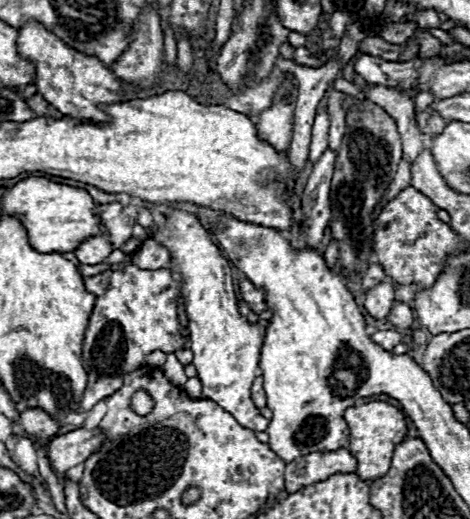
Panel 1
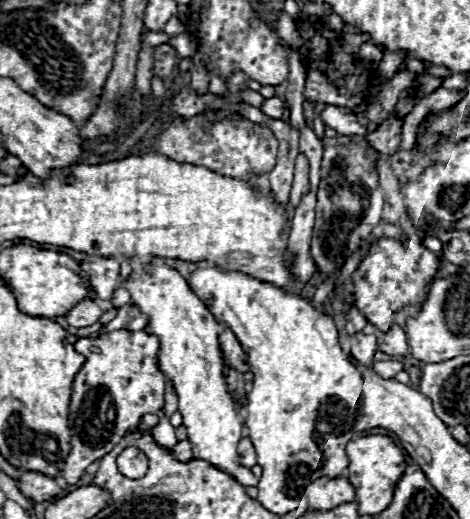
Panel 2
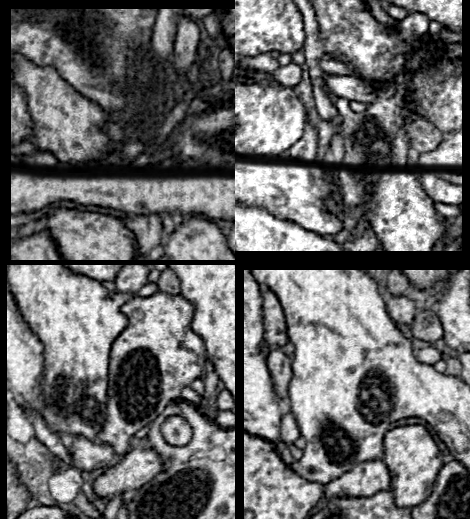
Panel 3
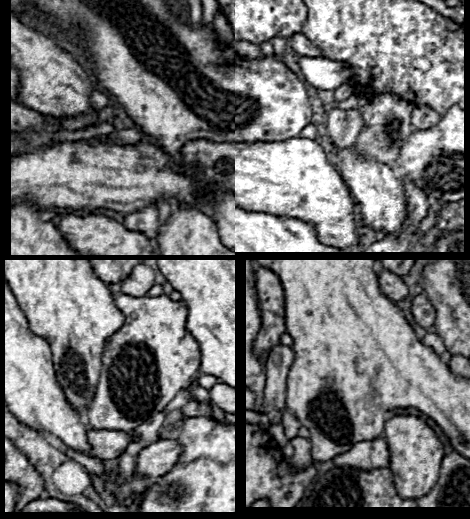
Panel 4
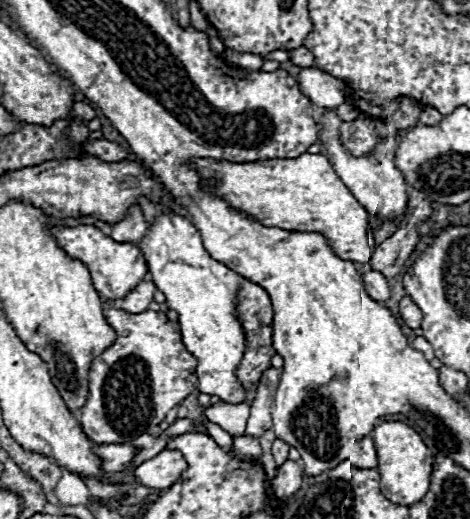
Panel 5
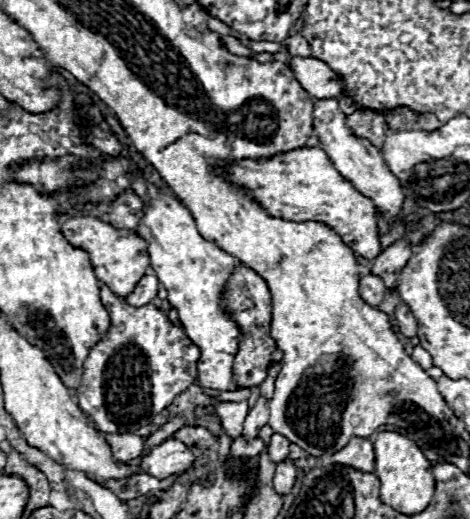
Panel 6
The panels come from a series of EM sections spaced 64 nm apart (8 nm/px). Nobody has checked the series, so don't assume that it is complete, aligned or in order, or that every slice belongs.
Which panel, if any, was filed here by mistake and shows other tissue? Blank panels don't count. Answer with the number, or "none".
none

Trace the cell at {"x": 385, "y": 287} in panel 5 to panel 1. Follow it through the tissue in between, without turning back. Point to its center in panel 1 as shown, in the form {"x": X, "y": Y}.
{"x": 379, "y": 301}

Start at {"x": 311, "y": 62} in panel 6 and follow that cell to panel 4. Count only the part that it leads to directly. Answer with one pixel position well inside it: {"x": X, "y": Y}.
{"x": 323, "y": 75}

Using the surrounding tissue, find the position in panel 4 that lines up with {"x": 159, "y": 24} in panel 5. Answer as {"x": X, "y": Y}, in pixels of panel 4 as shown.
{"x": 170, "y": 11}

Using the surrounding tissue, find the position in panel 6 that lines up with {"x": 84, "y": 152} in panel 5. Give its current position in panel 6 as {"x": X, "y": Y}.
{"x": 84, "y": 144}

